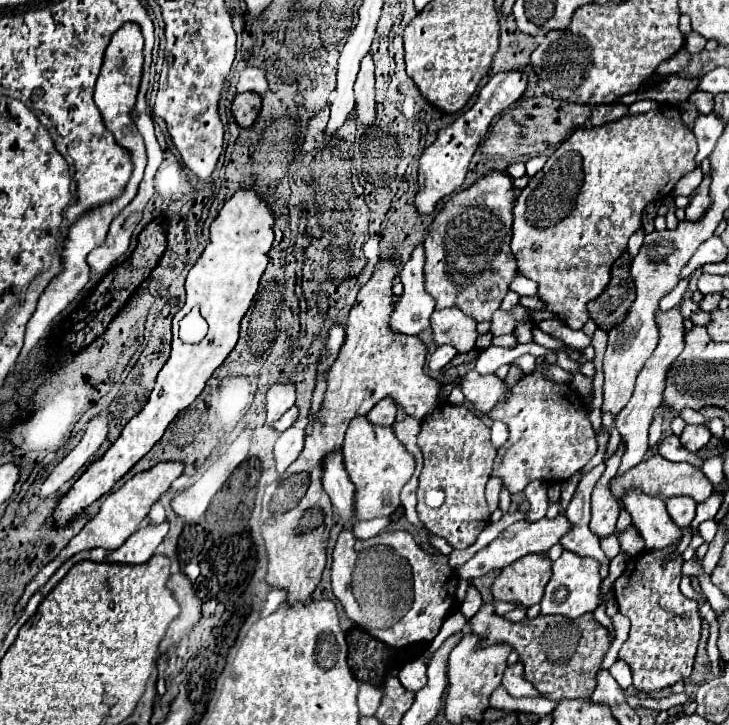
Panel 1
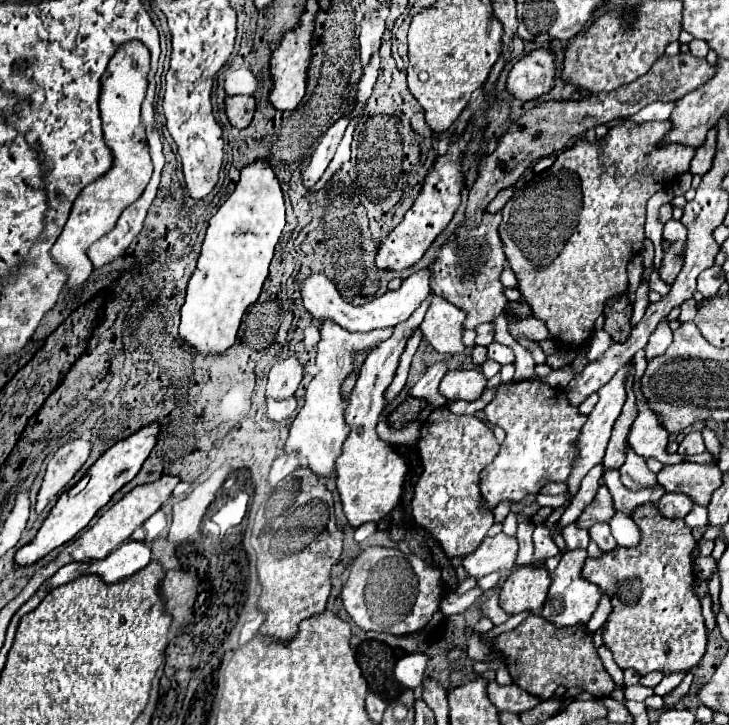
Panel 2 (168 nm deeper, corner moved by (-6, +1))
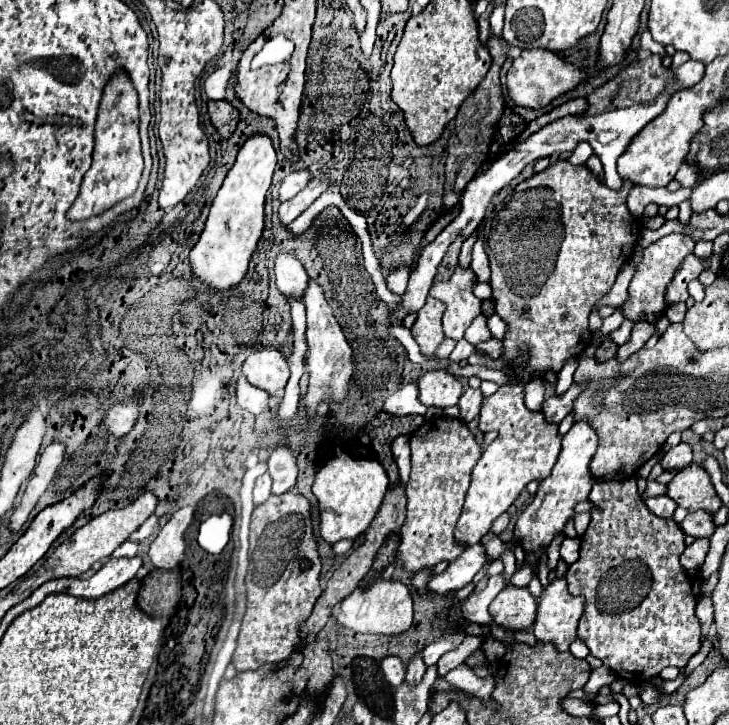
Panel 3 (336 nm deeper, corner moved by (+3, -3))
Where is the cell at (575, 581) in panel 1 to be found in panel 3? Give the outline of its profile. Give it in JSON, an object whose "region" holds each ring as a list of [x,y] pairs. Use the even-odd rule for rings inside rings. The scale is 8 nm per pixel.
{"region":[[[553,578],[539,596],[533,634],[539,642],[553,642],[559,652],[565,652],[577,638],[581,614],[583,596],[569,594],[565,578]]]}

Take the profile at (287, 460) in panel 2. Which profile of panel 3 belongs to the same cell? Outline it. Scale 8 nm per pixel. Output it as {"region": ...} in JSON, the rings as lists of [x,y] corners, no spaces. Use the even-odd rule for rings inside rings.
{"region":[[[261,474],[255,482],[255,490],[253,490],[253,500],[255,504],[265,502],[271,496],[271,476],[269,474]]]}

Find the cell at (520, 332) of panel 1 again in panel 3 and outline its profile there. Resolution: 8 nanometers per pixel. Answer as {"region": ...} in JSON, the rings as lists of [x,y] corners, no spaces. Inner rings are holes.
{"region":[[[533,376],[529,382],[525,382],[525,404],[529,404],[529,410],[539,410],[545,396],[545,382],[541,376]]]}

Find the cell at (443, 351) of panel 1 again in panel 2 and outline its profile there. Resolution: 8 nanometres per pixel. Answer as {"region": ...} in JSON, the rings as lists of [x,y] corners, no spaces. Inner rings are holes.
{"region":[[[444,362],[432,364],[432,366],[426,370],[426,374],[412,386],[410,396],[412,396],[412,398],[424,398],[432,410],[444,406],[444,404],[446,404],[446,398],[440,396],[438,384],[440,384],[440,380],[442,380],[442,376],[444,376],[446,372],[448,372],[448,366],[446,366]]]}

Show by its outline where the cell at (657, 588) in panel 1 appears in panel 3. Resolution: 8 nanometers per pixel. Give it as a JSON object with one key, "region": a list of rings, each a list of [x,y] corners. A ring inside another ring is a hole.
{"region":[[[633,478],[629,480],[597,480],[593,484],[593,490],[589,494],[589,500],[595,504],[595,510],[591,512],[591,524],[587,528],[587,532],[581,536],[581,556],[575,564],[569,566],[565,578],[569,584],[569,592],[571,594],[583,594],[585,596],[585,612],[579,620],[579,638],[589,646],[591,654],[599,660],[603,660],[603,664],[621,680],[625,682],[635,682],[635,684],[643,684],[655,676],[659,676],[659,672],[667,666],[675,666],[679,670],[685,668],[685,664],[689,662],[689,658],[699,650],[701,646],[701,626],[699,620],[695,616],[695,604],[697,598],[701,596],[701,574],[699,570],[687,570],[679,564],[679,556],[685,550],[685,534],[681,532],[679,524],[675,524],[675,520],[663,520],[657,518],[655,514],[651,514],[643,502],[643,498],[637,492],[637,484]]]}

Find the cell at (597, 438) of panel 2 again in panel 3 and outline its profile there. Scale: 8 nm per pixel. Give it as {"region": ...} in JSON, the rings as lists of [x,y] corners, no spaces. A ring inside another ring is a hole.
{"region":[[[589,420],[575,422],[573,428],[563,436],[561,454],[559,454],[557,464],[553,466],[551,474],[539,484],[539,490],[533,502],[519,516],[517,526],[515,526],[515,536],[509,542],[509,546],[513,546],[515,540],[521,540],[525,552],[535,552],[535,554],[539,554],[541,546],[549,546],[555,534],[559,534],[561,528],[565,528],[567,520],[573,514],[573,506],[581,500],[587,500],[595,484],[593,476],[589,476],[589,460],[593,458],[595,450],[597,450],[597,432],[589,428]]]}

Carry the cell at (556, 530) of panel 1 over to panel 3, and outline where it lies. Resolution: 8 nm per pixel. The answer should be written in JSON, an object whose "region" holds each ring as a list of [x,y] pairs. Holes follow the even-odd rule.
{"region":[[[471,544],[463,550],[463,554],[449,564],[443,574],[435,574],[429,582],[429,588],[437,594],[447,594],[451,590],[465,588],[473,576],[493,560],[487,556],[483,544]]]}

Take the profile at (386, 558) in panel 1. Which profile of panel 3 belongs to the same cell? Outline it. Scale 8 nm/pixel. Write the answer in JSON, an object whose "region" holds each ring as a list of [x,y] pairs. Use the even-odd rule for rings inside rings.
{"region":[[[377,576],[367,588],[359,586],[355,588],[343,602],[341,602],[341,614],[337,616],[337,622],[347,626],[353,632],[361,634],[385,634],[395,636],[411,628],[413,624],[413,598],[411,590],[397,580],[383,580]]]}

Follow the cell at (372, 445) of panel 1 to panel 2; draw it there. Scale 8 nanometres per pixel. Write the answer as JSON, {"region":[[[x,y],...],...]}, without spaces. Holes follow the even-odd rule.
{"region":[[[430,294],[422,306],[418,308],[418,312],[414,312],[414,316],[410,316],[410,320],[394,326],[394,334],[384,340],[362,364],[358,380],[350,392],[350,400],[348,400],[348,408],[346,408],[346,422],[350,424],[350,434],[346,438],[346,444],[342,446],[342,454],[336,460],[336,488],[342,500],[342,510],[344,516],[348,520],[348,524],[352,528],[358,528],[366,522],[378,522],[380,518],[384,518],[400,500],[402,494],[402,484],[408,472],[406,460],[400,458],[392,446],[388,442],[382,442],[376,436],[376,422],[378,416],[386,404],[384,400],[384,392],[390,386],[400,356],[404,352],[404,346],[408,342],[408,338],[412,336],[412,332],[422,324],[424,314],[428,310],[428,304],[432,300],[434,294]]]}

